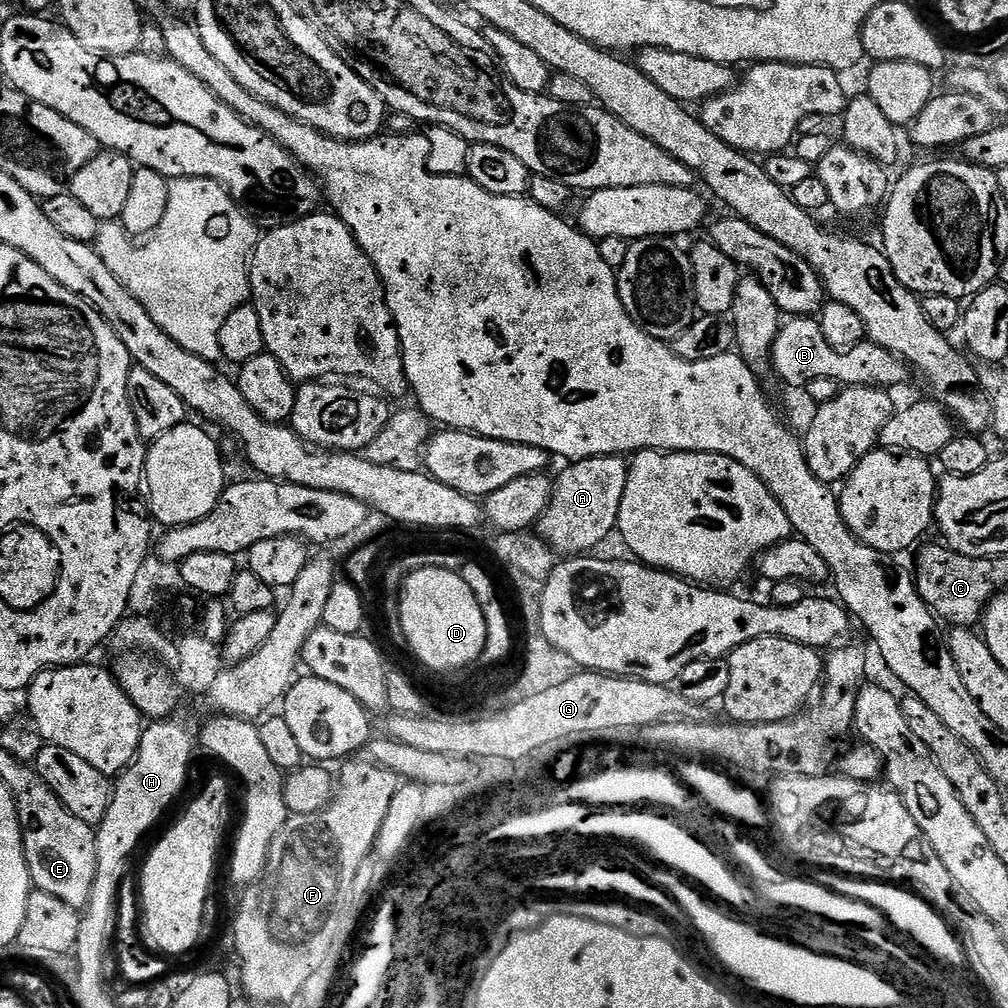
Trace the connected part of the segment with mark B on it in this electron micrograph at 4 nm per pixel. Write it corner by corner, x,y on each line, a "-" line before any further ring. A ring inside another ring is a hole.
792,318
781,327
772,347
770,368
790,388
803,388
814,378
834,378
834,382
841,386
896,390
899,384
907,382
910,373
909,365
899,356
871,342
859,344
845,352
834,350
834,346
826,342
826,334
822,334
822,326
816,318

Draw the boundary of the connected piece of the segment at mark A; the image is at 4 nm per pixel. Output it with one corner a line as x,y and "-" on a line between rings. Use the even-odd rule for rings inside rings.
623,455
618,456
595,456
594,458
586,458
585,460
578,460
567,465
568,468
564,473
559,477
555,477
553,486
552,486
552,497
550,498
550,506
542,514
542,518
537,520
534,528
535,531
540,531
540,536
545,540
547,547
551,549
553,553
559,554
564,558
571,558
574,556
583,556
585,554
591,553
593,550
596,550
596,547
607,538
608,535
615,533
617,531
616,523
618,522
618,510
622,510
622,494
626,494
626,478
628,477
628,466
629,461
625,459

